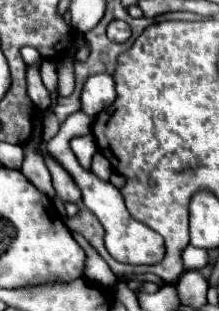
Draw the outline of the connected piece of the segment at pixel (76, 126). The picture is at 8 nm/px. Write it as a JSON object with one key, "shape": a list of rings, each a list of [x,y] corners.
{"shape":[[[83,112],[71,114],[71,116],[61,124],[57,136],[51,138],[49,142],[45,142],[43,152],[45,152],[47,156],[55,158],[55,162],[59,162],[59,164],[69,172],[69,176],[75,180],[75,184],[79,186],[79,190],[81,190],[81,194],[83,194],[83,204],[99,218],[99,222],[101,222],[103,228],[105,228],[105,248],[109,250],[109,254],[111,254],[115,260],[119,260],[119,262],[129,262],[129,264],[155,264],[155,262],[161,258],[161,244],[159,244],[161,238],[157,238],[155,232],[153,232],[151,228],[147,228],[145,224],[141,224],[141,222],[137,222],[135,218],[131,218],[131,214],[129,214],[127,208],[125,208],[125,202],[123,202],[123,196],[121,196],[119,188],[115,188],[111,182],[99,180],[93,172],[85,170],[85,168],[77,162],[73,150],[69,148],[71,136],[89,134],[89,130],[91,130],[91,124],[89,124],[89,122],[93,122],[93,118],[89,118],[89,116],[83,114]]]}

